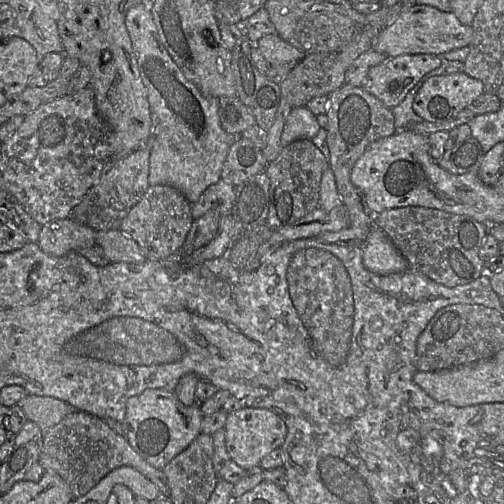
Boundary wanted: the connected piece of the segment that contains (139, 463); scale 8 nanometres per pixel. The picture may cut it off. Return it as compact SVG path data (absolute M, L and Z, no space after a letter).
M76 410L58 424L43 431L40 464L44 471L59 475L69 486L73 498L79 498L94 488L110 471L131 466L152 481L162 496L169 495L166 476L144 460L123 434L114 431L103 419L86 411Z

